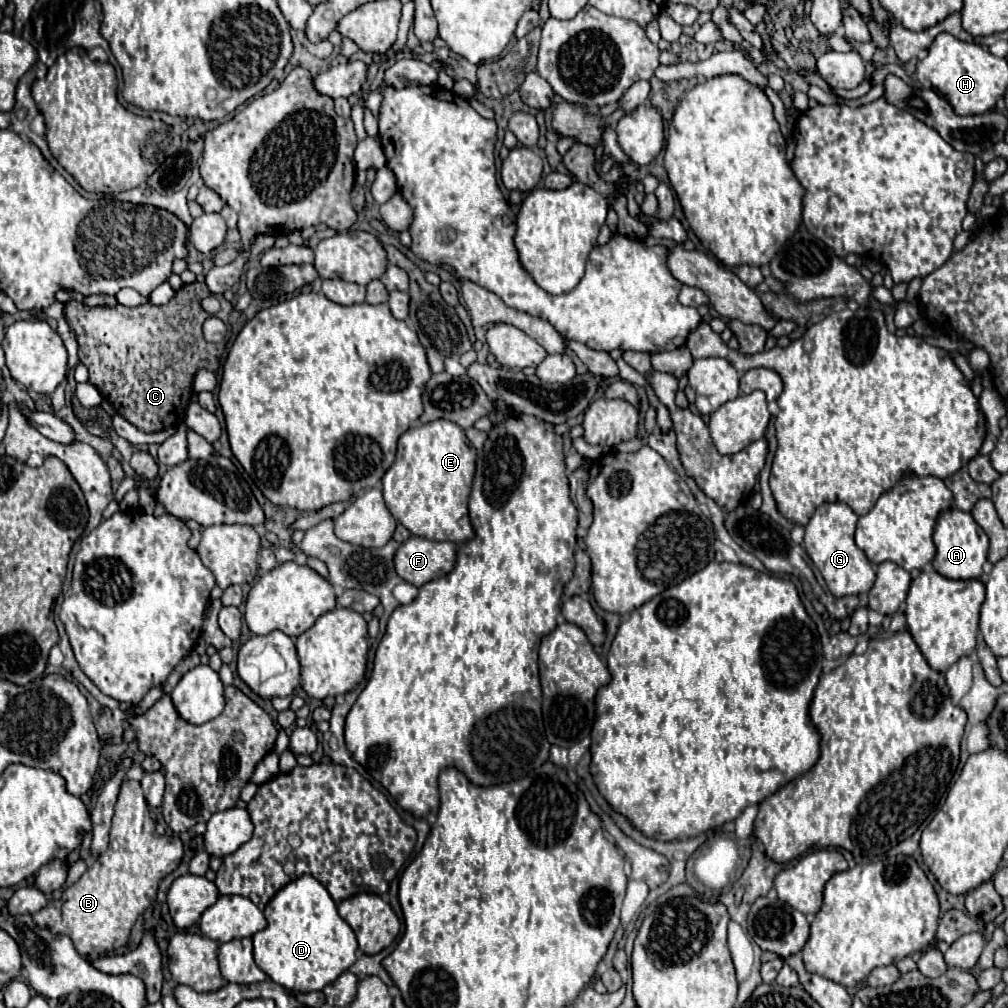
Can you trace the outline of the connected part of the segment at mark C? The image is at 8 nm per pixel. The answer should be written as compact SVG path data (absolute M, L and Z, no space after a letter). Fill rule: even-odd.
M202 282L184 284L176 296L164 304L142 304L136 308L126 308L122 304L110 306L96 306L88 308L80 300L66 302L64 316L68 326L74 330L78 340L78 358L90 372L90 384L100 390L100 394L112 404L112 408L126 418L130 424L134 424L142 432L158 432L168 426L178 426L184 422L186 408L192 398L192 380L194 374L202 368L206 370L218 370L220 356L224 350L224 344L210 344L202 336L200 328L200 302L202 298L210 296L212 292Z

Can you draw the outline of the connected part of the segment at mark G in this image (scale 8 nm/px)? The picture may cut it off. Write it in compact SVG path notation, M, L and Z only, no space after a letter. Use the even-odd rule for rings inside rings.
M836 502L836 504L822 504L816 508L814 516L806 524L806 536L804 536L804 548L820 574L826 580L828 590L836 596L850 596L850 594L864 594L874 584L874 570L864 552L854 544L854 530L856 530L858 516L850 510L850 506Z

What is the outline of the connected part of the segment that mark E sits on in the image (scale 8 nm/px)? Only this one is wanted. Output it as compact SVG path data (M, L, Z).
M434 420L410 428L398 440L396 460L382 478L386 506L414 536L450 542L472 540L474 528L468 516L468 498L474 470L476 450L468 444L468 438L458 424Z

